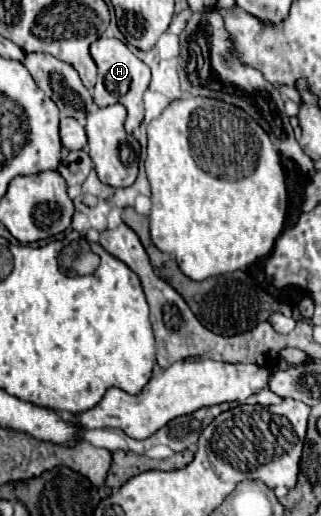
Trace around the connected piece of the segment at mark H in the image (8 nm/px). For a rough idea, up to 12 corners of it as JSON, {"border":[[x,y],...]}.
{"border":[[117,38],[91,44],[97,106],[123,104],[127,132],[143,120],[149,68]]}

